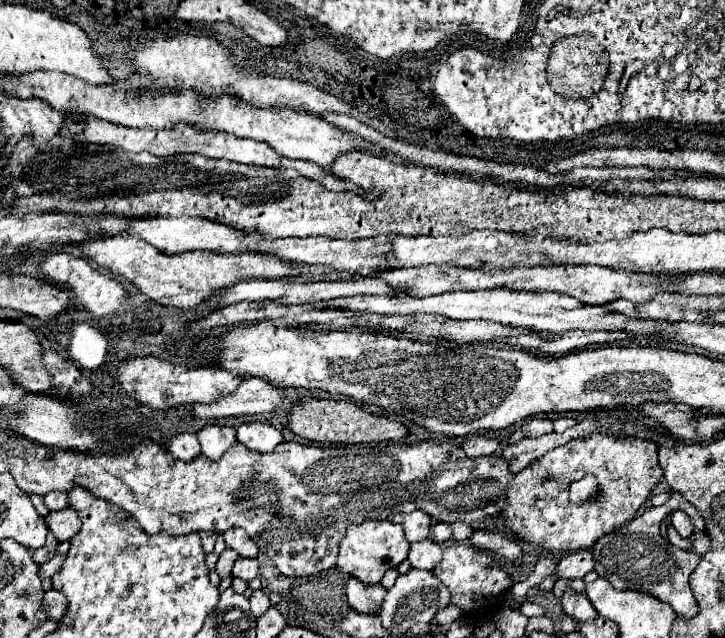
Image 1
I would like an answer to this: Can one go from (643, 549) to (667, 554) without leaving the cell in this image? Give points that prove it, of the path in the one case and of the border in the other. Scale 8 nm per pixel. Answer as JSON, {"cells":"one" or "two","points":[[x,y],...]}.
{"cells":"one","points":[[655,547]]}

